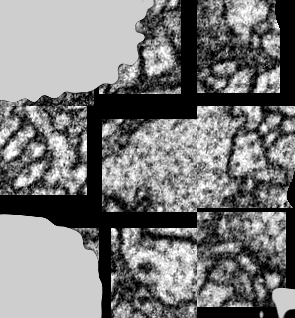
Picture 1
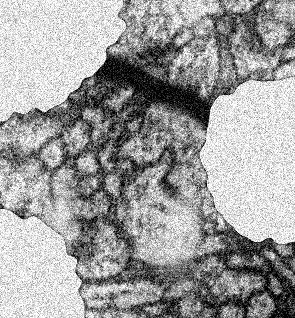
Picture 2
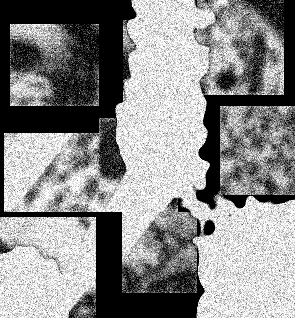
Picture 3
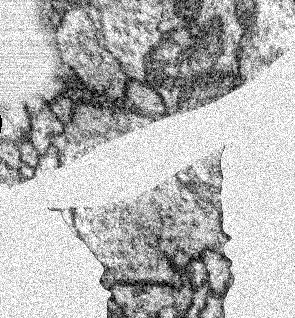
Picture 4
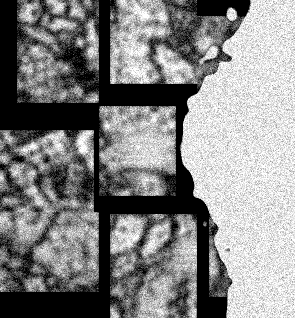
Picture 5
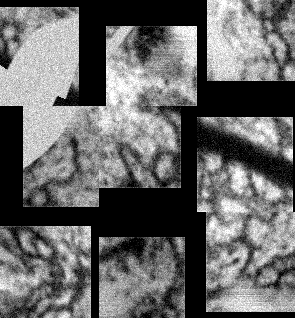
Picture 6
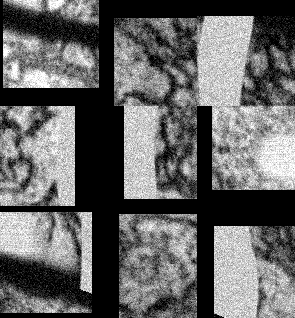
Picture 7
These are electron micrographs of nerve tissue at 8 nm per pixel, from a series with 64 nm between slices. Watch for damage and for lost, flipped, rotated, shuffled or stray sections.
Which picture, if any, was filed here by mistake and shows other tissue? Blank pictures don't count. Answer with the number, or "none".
3

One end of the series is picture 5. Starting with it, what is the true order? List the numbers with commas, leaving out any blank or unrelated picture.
5, 7, 4, 1, 6, 2

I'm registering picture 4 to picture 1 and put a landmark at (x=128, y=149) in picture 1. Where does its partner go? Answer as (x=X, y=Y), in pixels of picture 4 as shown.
(x=181, y=194)

